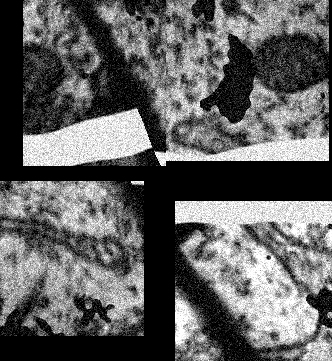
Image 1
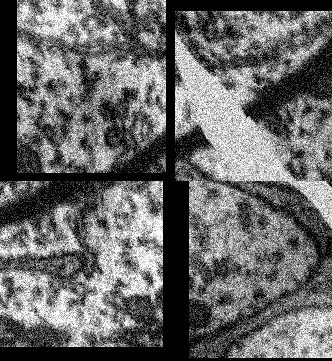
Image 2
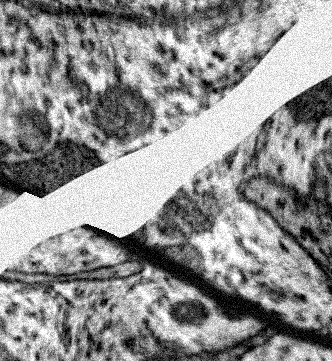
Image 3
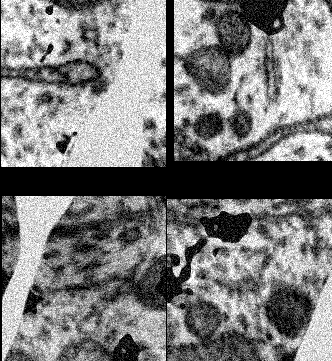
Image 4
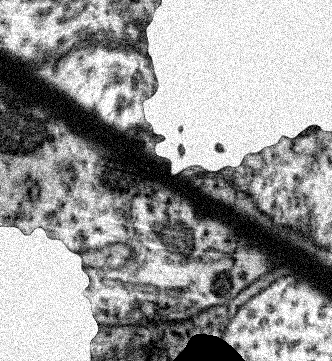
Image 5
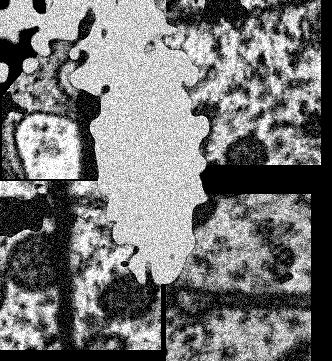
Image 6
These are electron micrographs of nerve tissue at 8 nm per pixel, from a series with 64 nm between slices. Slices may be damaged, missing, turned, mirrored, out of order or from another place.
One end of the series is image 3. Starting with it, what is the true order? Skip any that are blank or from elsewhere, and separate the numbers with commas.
3, 4, 1, 5, 2, 6

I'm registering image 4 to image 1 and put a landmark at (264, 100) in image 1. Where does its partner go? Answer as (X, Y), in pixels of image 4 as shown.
(136, 325)

